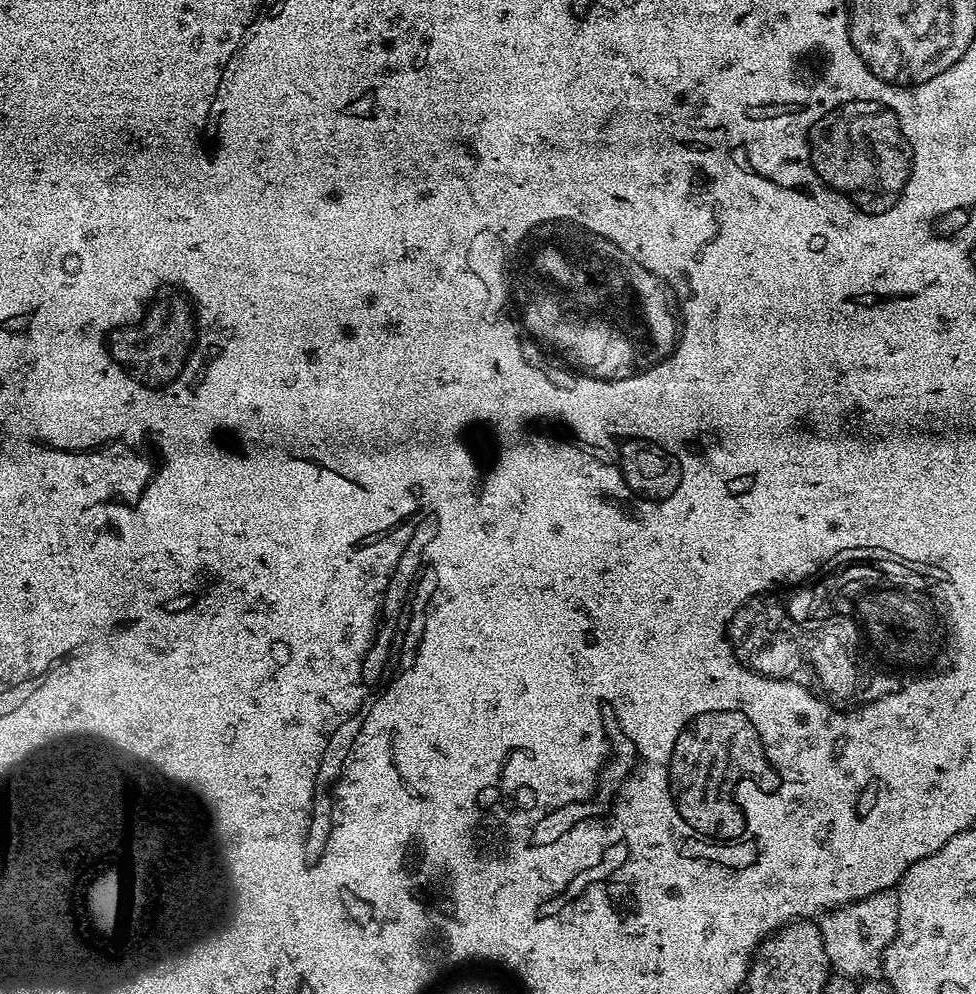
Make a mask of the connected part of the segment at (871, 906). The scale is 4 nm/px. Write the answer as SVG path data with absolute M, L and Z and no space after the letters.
M895 891L876 892L865 900L853 900L842 908L831 909L819 921L828 963L839 975L872 978L881 971L884 949L898 926L898 898Z

